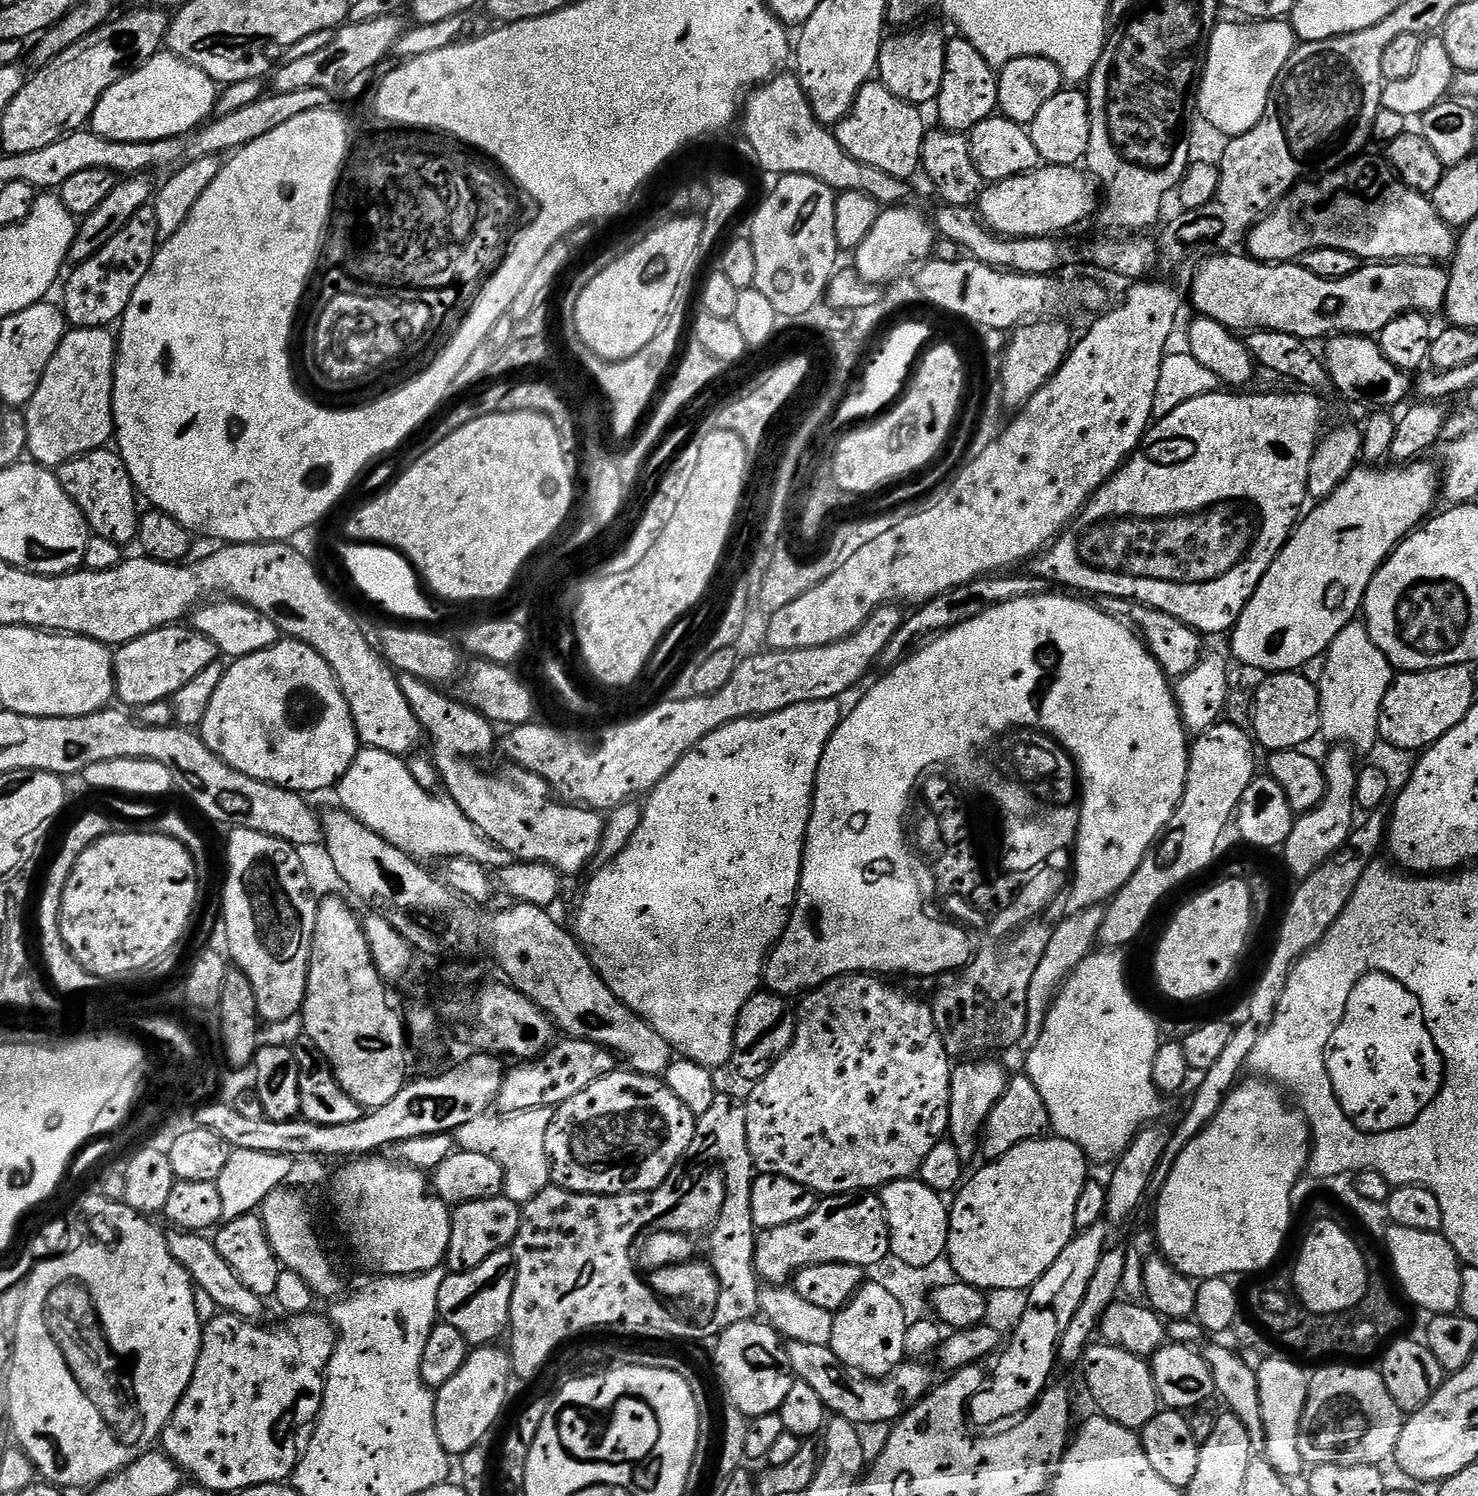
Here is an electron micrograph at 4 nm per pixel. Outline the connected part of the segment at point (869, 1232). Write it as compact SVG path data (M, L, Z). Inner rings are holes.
M875 1191L843 1192L841 1196L826 1196L806 1218L790 1222L790 1226L778 1226L759 1233L756 1241L756 1275L768 1284L787 1285L806 1266L838 1262L839 1264L859 1264L868 1269L874 1262L881 1261L890 1252L888 1223L884 1207Z

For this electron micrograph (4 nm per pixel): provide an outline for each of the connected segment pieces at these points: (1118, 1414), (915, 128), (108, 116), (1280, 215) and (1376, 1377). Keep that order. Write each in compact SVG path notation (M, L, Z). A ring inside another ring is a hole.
M1093 1342L1084 1352L1082 1369L1088 1392L1096 1399L1095 1411L1118 1426L1142 1430L1161 1411L1160 1392L1156 1389L1152 1365L1143 1356L1135 1356L1113 1344Z
M869 82L858 90L852 108L839 124L835 125L834 135L842 150L866 166L886 170L899 180L911 181L915 172L921 171L920 155L924 145L926 125L920 117L921 109L908 104L902 98L890 94L886 86L879 82Z
M161 50L154 58L150 58L150 62L114 82L114 86L102 94L92 115L90 128L102 138L118 142L187 137L197 131L217 108L217 81L210 79L205 72L198 70L198 66L186 62L181 56Z
M1366 157L1349 161L1344 167L1320 179L1297 184L1271 212L1261 216L1246 237L1246 248L1252 259L1269 264L1292 262L1312 248L1346 250L1366 262L1404 262L1429 258L1446 262L1454 257L1457 235L1437 214L1431 199L1405 184L1385 159Z
M1375 1367L1313 1371L1300 1419L1298 1450L1302 1450L1308 1466L1380 1466L1383 1460L1393 1459L1405 1419L1405 1413L1390 1398L1390 1390L1386 1390L1386 1382Z

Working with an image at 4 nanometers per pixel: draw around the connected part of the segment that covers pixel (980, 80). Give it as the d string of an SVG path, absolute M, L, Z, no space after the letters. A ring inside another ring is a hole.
M963 38L949 39L947 41L948 53L946 54L946 66L942 74L942 86L940 94L934 101L934 109L940 115L941 129L950 132L967 134L971 132L978 122L993 115L998 108L998 79L997 69L970 46L970 42Z

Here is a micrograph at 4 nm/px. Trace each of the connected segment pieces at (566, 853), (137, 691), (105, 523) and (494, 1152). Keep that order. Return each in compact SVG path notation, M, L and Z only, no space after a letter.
M401 675L400 685L423 735L432 739L430 755L440 772L443 791L486 839L502 846L516 860L542 862L565 877L597 859L606 823L599 811L553 798L542 777L519 766L507 766L496 773L480 772L472 759L491 750L497 732L492 721L463 699L455 700L424 680Z
M184 626L159 628L115 649L116 696L121 700L121 705L129 704L124 706L139 710L150 702L167 700L175 696L178 690L182 690L182 686L190 682L190 678L202 674L206 666L217 663L218 653L210 638L191 626L180 627Z
M105 446L87 452L84 456L61 464L58 475L62 490L66 490L68 497L80 507L89 529L95 535L110 538L110 542L121 546L128 546L128 543L136 540L142 508L136 505L138 493L130 478L130 470L126 470L126 462L120 457L119 451Z
M539 1108L514 1114L479 1116L456 1129L455 1143L459 1151L486 1154L486 1158L494 1158L494 1162L498 1162L504 1171L503 1195L523 1206L542 1194L552 1179L552 1167L546 1154L546 1130L550 1130L552 1113L553 1109Z

